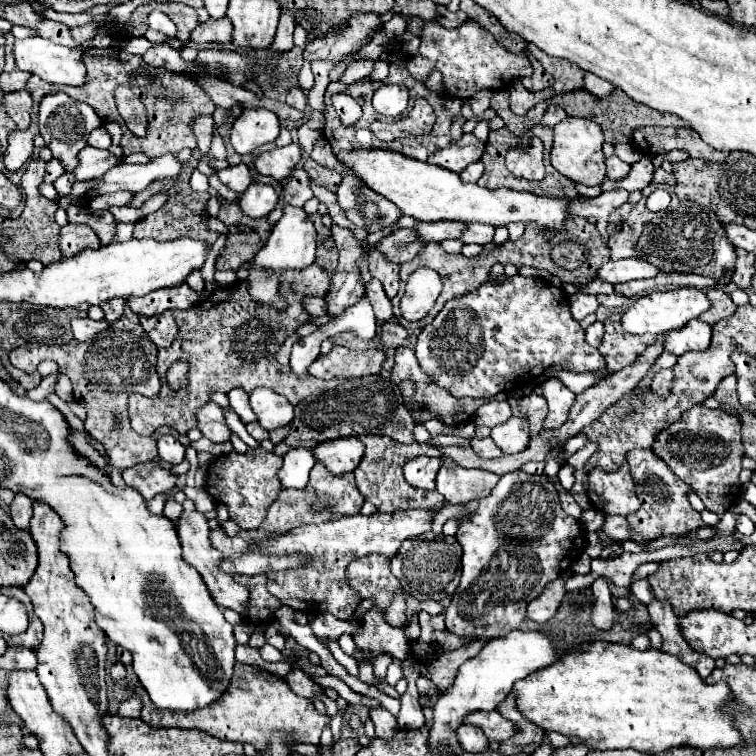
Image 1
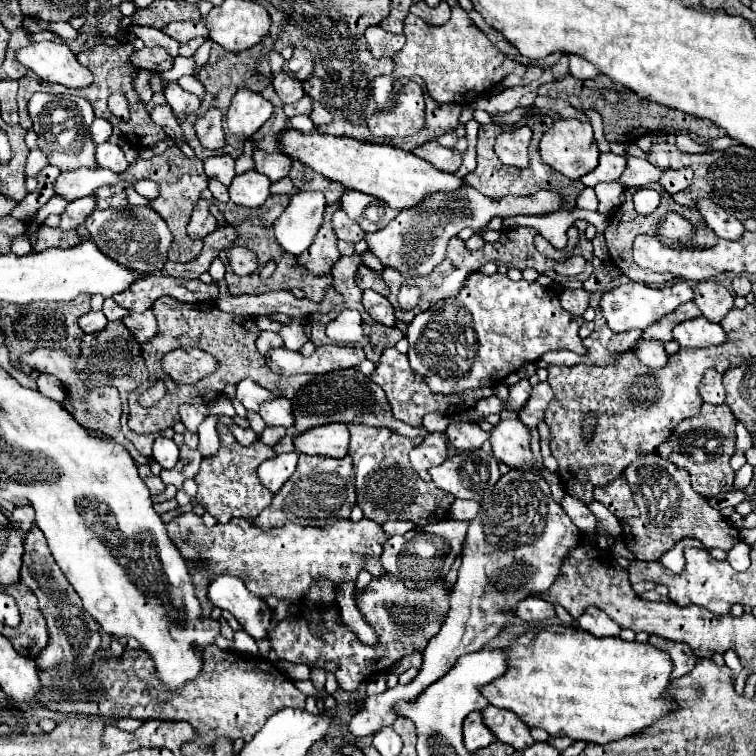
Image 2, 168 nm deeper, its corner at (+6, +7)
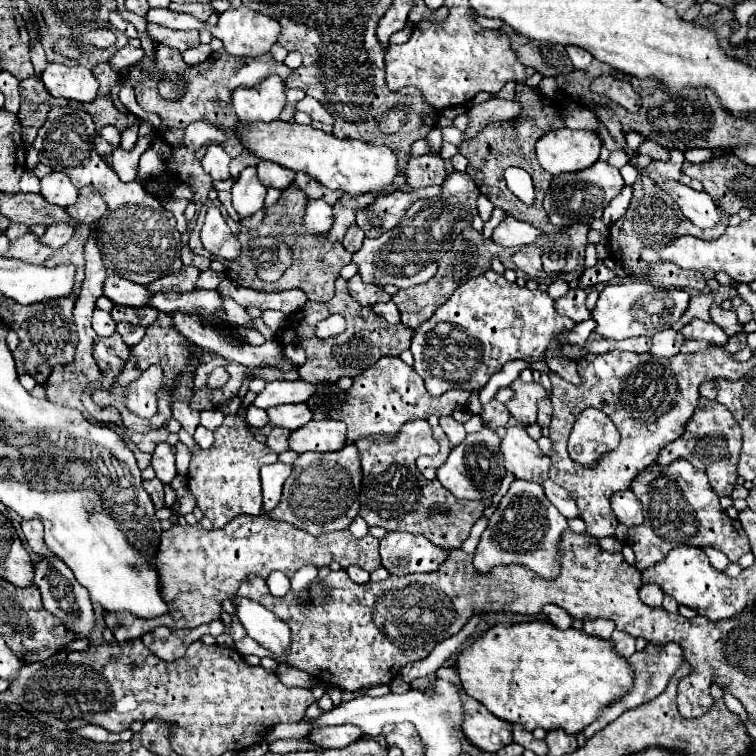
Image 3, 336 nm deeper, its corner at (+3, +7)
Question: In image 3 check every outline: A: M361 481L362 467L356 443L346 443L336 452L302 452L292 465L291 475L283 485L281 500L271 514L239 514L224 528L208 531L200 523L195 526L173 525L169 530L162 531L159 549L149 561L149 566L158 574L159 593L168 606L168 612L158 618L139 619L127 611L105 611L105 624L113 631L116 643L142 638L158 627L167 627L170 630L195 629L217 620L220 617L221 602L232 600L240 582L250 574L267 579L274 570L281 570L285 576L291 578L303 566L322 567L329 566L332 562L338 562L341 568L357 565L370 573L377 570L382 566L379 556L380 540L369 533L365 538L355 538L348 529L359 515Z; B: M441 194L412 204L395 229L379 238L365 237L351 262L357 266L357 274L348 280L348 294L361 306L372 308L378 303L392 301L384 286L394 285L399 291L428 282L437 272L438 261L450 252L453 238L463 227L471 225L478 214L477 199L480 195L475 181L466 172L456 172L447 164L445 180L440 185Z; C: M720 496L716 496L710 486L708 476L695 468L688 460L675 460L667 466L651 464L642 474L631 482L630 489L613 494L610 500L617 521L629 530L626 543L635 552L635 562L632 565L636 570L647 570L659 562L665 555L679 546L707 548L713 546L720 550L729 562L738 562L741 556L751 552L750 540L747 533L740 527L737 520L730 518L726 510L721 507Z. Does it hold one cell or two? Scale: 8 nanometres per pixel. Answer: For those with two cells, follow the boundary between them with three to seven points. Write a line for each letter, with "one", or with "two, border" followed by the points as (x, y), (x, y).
A: two, border (267, 515), (291, 523), (315, 536), (328, 531), (347, 529)
B: two, border (358, 272), (358, 275), (364, 281), (383, 287)
C: two, border (629, 489), (640, 501), (643, 520), (640, 524), (628, 528)

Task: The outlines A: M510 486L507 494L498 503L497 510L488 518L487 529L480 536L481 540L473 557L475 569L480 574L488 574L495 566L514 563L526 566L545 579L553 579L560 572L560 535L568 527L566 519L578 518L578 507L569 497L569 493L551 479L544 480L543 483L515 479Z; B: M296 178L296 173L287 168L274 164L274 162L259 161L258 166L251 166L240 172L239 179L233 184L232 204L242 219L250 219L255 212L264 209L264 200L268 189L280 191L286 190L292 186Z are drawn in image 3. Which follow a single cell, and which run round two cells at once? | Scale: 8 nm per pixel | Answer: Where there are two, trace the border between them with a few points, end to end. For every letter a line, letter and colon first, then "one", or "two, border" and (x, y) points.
A: two, border (541, 483), (540, 486), (544, 496), (565, 519)
B: two, border (256, 166), (257, 179), (267, 189)

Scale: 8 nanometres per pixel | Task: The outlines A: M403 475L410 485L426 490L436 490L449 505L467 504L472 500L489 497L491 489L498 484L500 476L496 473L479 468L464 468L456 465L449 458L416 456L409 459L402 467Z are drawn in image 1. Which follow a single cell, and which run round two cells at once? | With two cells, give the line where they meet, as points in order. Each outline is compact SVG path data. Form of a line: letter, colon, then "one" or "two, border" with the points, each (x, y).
A: two, border (445, 458), (435, 475), (435, 489)

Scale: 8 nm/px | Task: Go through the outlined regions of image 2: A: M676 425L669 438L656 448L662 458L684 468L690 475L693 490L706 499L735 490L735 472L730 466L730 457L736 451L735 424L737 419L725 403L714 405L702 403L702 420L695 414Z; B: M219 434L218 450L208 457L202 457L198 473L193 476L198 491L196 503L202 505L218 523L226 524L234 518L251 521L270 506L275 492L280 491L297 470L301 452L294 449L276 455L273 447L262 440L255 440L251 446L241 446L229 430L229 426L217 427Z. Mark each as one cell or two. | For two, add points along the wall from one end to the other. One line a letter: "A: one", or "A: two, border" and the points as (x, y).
A: one
B: two, border (277, 455), (265, 460), (256, 470), (261, 482), (273, 493)

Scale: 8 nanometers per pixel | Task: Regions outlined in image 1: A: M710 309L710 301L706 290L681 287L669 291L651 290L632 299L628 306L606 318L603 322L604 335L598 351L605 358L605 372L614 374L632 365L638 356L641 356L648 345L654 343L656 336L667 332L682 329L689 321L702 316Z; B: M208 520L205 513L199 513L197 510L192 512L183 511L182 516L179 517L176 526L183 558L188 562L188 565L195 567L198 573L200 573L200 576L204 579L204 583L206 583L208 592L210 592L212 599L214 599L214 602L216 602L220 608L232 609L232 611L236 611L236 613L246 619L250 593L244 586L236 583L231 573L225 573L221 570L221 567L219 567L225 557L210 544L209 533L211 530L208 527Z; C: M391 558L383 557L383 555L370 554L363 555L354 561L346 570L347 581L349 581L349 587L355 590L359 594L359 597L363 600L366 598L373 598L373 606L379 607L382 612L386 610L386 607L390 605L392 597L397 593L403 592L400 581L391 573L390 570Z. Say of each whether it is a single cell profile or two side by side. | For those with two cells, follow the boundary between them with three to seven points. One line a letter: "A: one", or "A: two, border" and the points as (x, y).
A: two, border (621, 312), (620, 322), (626, 332), (638, 335), (650, 333), (655, 336)
B: one
C: one

